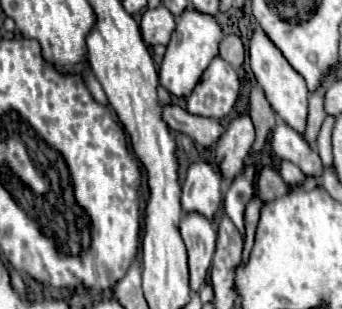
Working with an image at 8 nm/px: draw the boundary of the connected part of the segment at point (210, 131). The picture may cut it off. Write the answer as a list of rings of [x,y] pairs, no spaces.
[[[161,104],[163,108],[163,122],[181,134],[191,136],[195,142],[199,142],[205,148],[211,148],[217,144],[217,138],[225,130],[217,120],[189,114],[185,108],[177,104]]]

